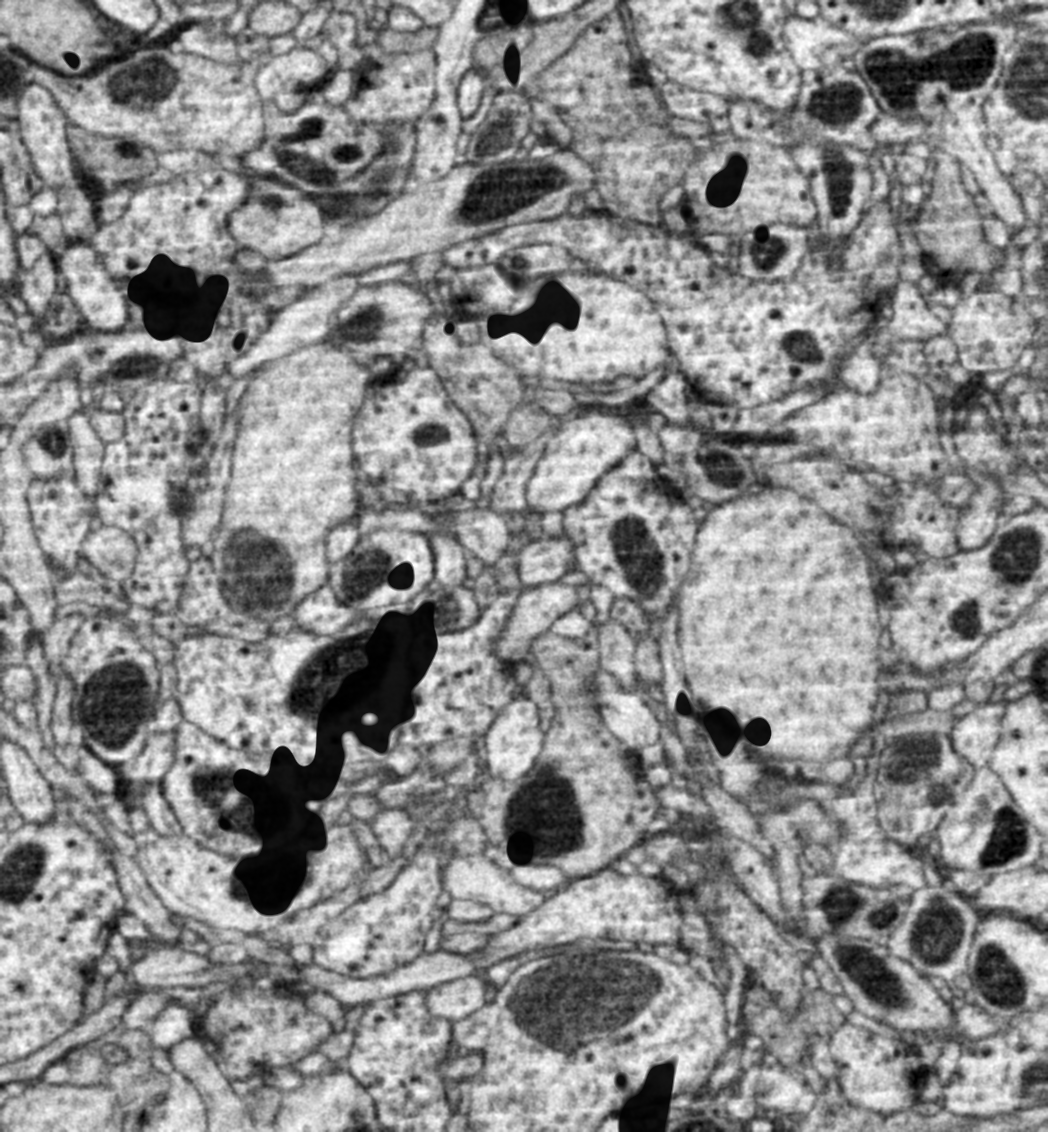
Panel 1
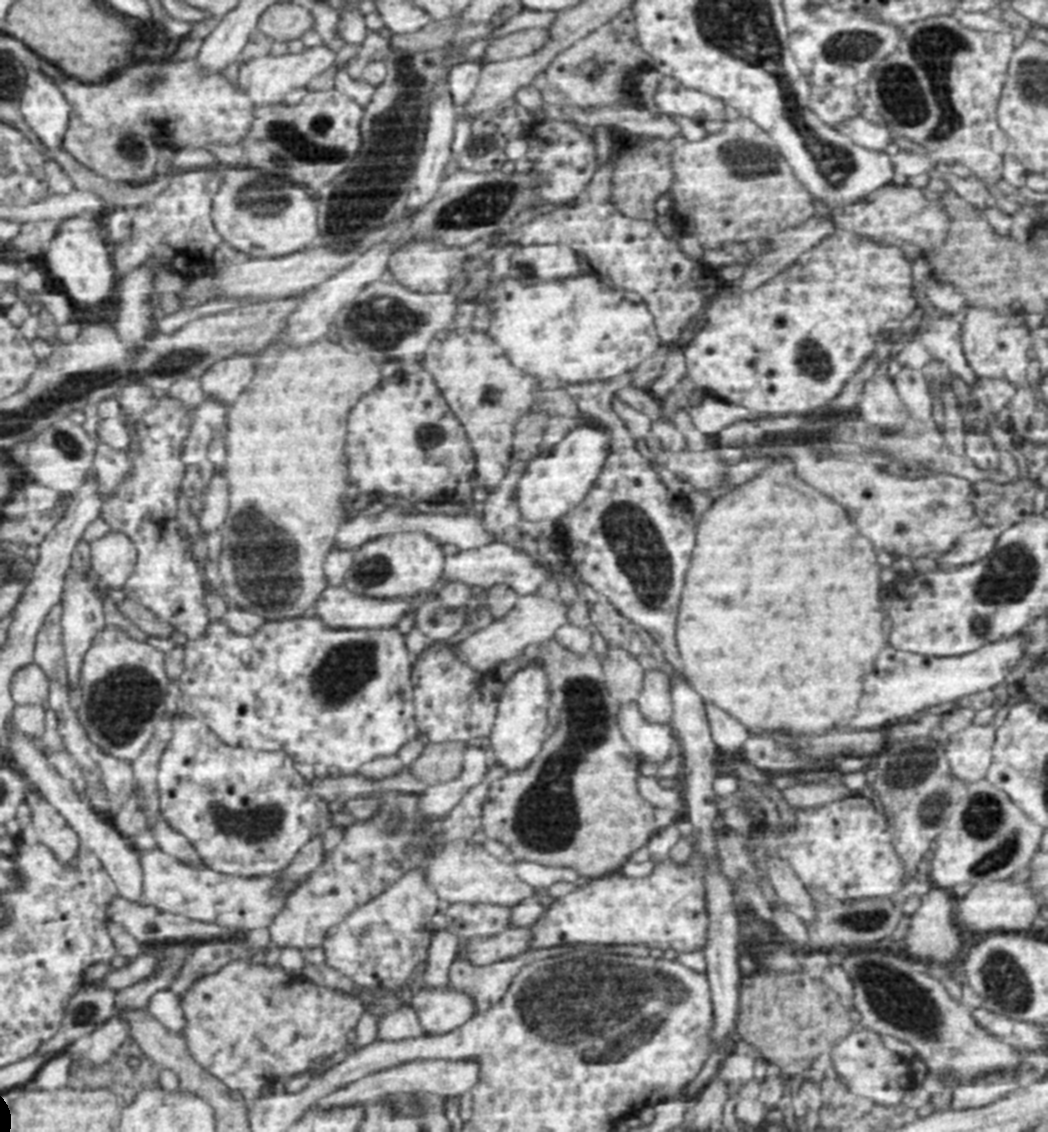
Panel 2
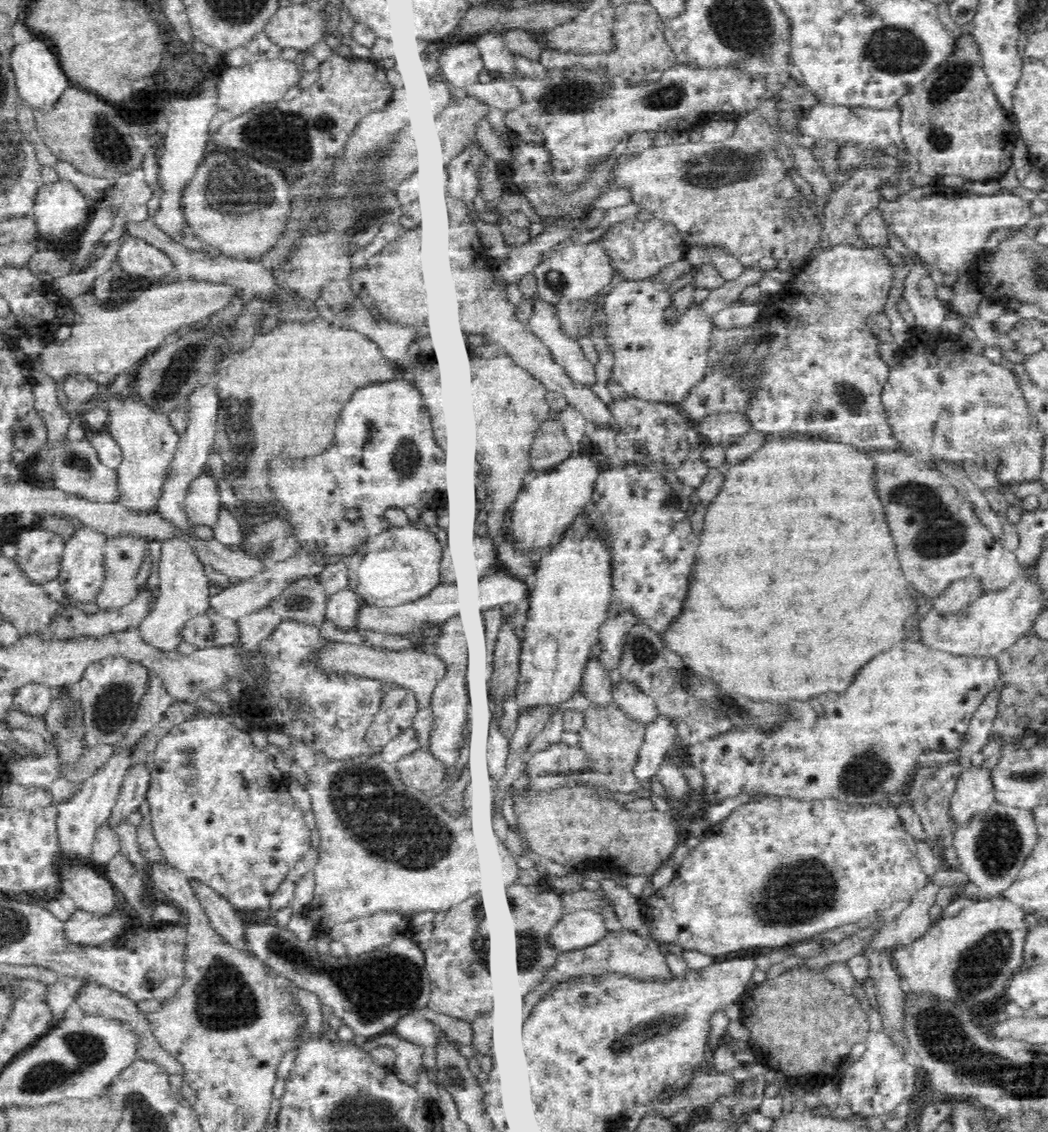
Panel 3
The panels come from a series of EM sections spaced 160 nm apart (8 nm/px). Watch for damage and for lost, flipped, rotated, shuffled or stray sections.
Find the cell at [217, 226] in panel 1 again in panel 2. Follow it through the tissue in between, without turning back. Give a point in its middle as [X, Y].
[175, 232]

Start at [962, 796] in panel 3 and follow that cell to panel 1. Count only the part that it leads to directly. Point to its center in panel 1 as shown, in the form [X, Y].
[975, 736]

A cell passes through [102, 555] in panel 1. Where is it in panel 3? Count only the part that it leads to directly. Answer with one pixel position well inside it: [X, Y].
[123, 557]

